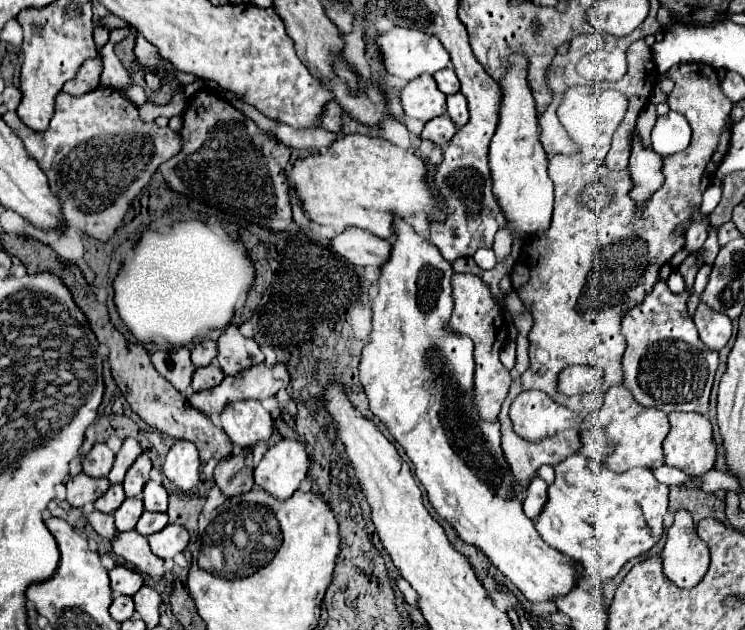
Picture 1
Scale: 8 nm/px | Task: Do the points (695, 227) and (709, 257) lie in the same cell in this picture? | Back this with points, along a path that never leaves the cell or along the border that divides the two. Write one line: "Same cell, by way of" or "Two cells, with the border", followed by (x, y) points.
Two cells, with the border (699, 252), (702, 249), (704, 242), (706, 242), (706, 240), (708, 239), (708, 230), (711, 226)

